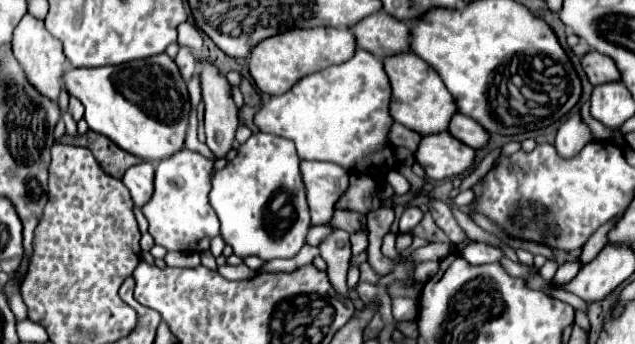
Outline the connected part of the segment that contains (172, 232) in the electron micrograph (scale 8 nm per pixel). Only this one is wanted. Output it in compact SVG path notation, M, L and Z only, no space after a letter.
M181 150L159 162L155 172L155 192L151 202L141 210L149 222L149 234L155 244L179 252L205 252L211 238L219 234L219 220L209 204L213 162L197 156L197 152Z

